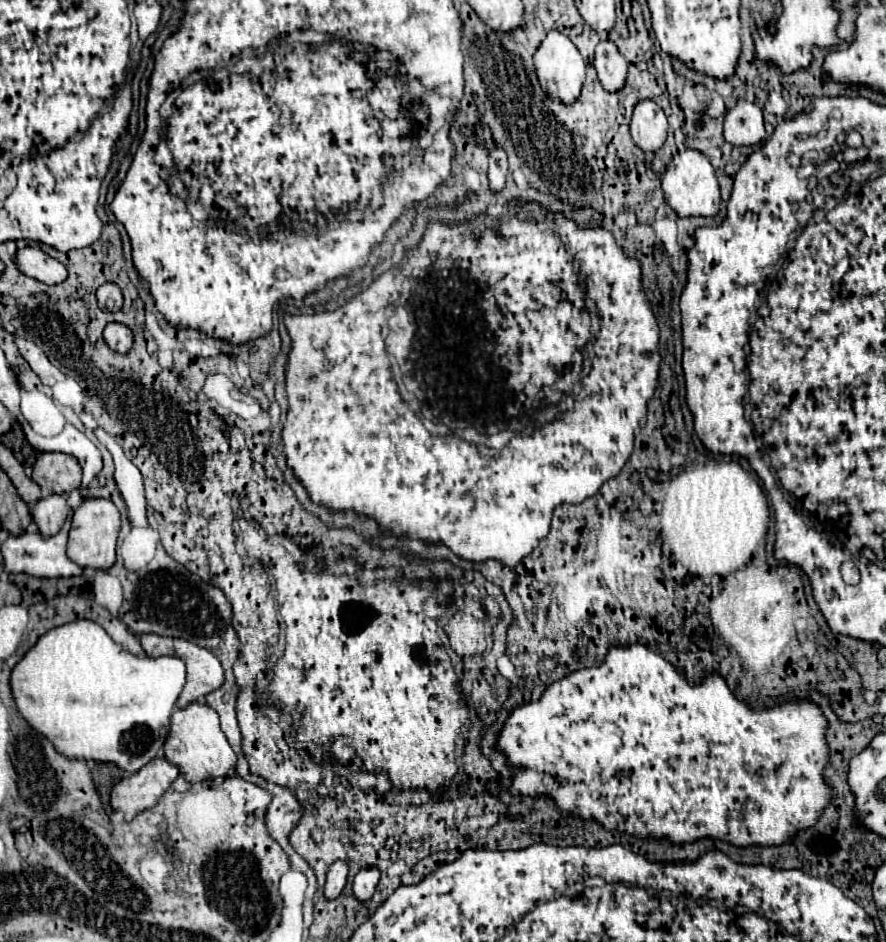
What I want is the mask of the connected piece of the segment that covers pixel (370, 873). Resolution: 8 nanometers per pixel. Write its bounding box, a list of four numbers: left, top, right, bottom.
[354,868,380,902]

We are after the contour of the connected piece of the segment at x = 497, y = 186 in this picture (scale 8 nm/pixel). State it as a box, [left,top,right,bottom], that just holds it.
[488,148,508,192]

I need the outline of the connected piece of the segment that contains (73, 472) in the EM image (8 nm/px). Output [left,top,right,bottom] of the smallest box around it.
[32,452,82,494]

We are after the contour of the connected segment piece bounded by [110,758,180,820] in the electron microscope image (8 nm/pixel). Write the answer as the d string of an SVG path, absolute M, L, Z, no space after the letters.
M154 758L112 788L110 804L116 812L122 812L126 820L134 820L140 812L158 804L178 774L178 768L166 758Z

